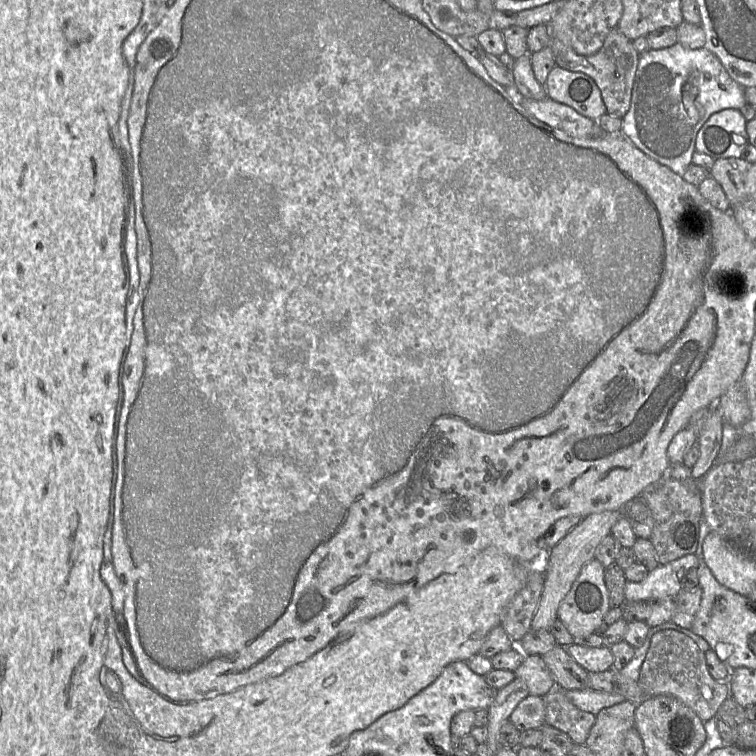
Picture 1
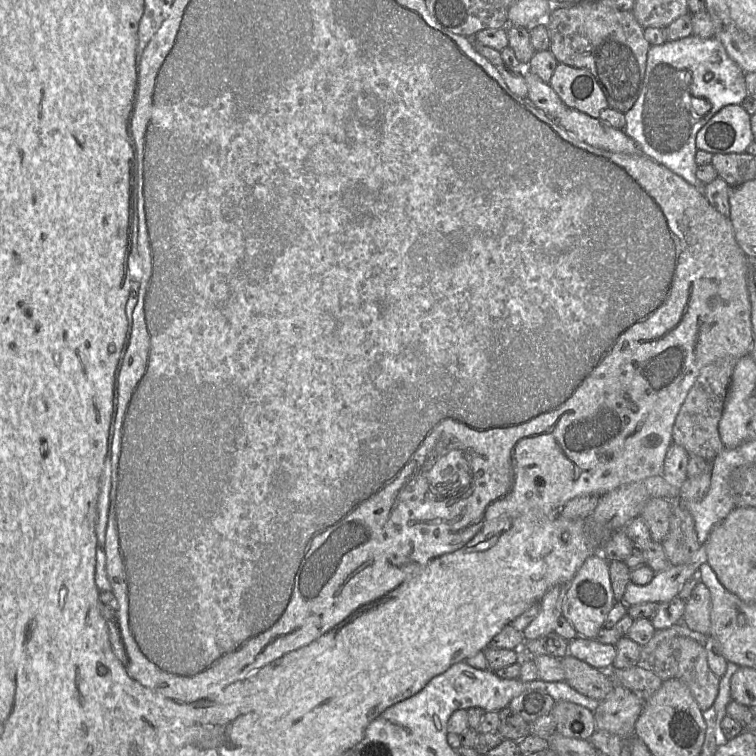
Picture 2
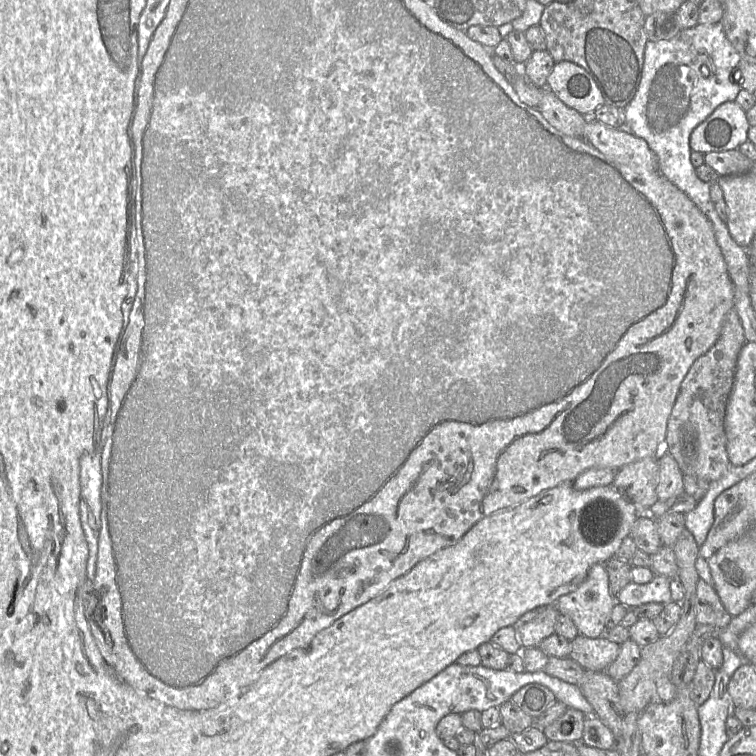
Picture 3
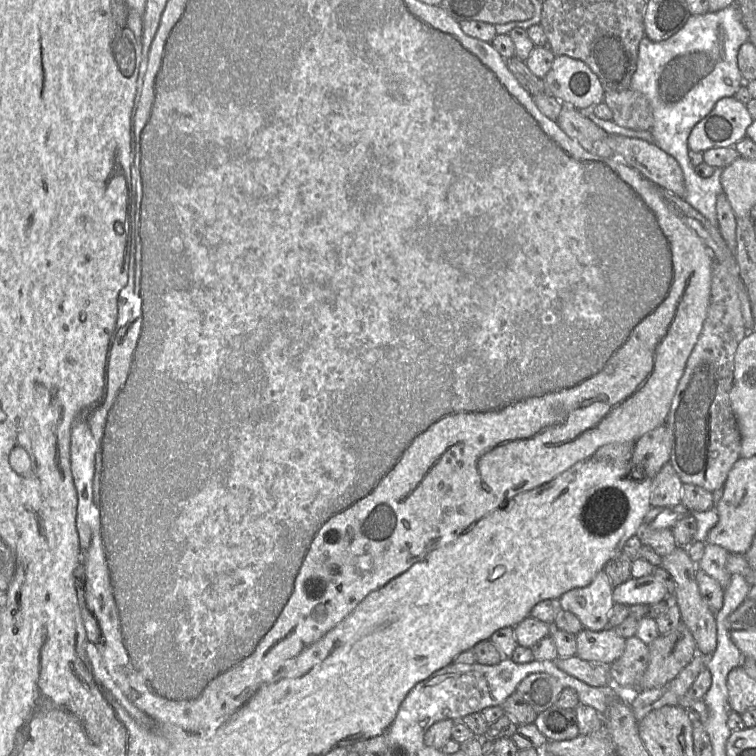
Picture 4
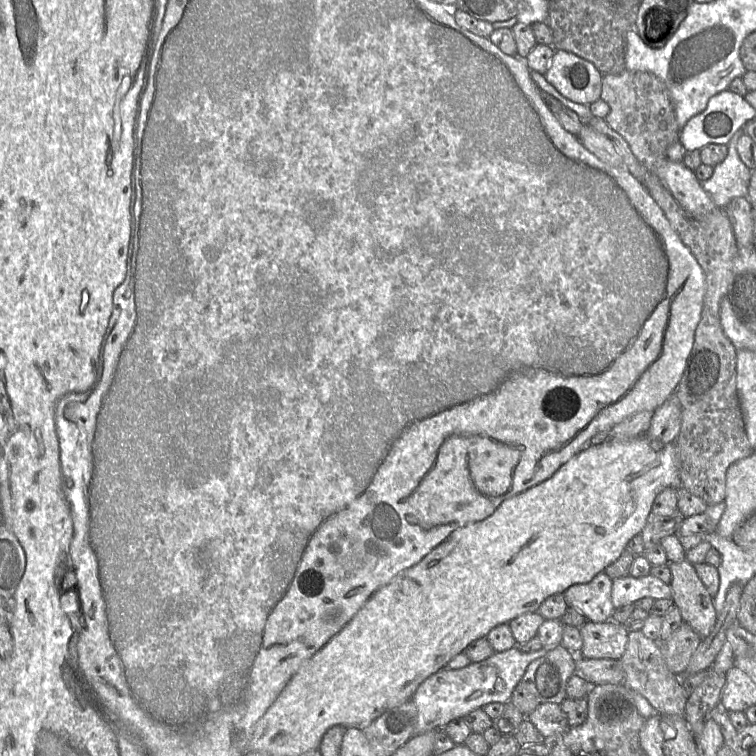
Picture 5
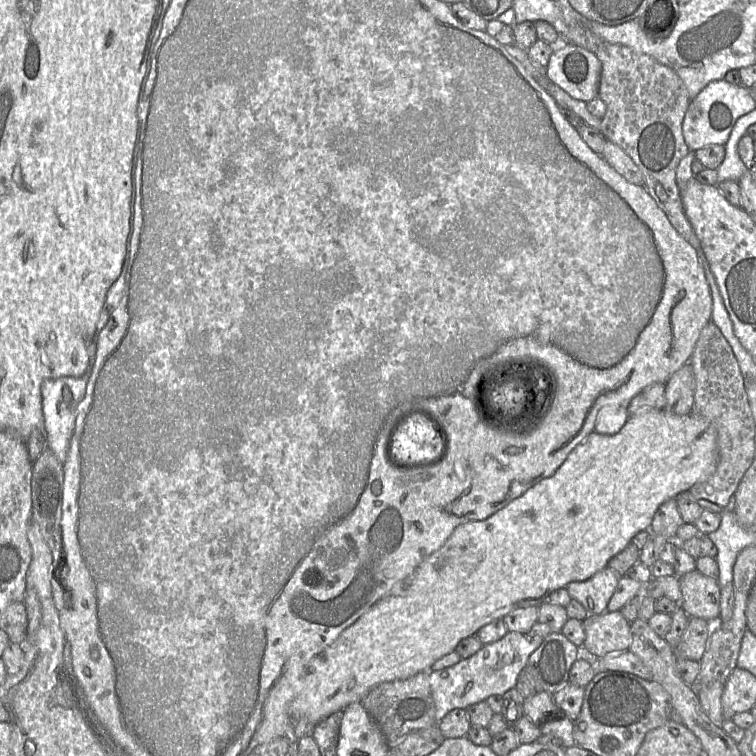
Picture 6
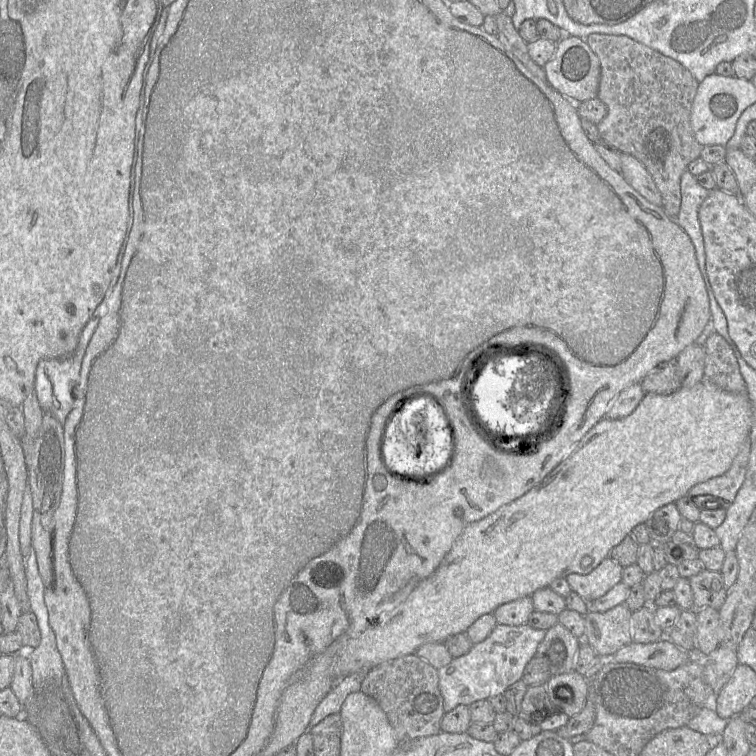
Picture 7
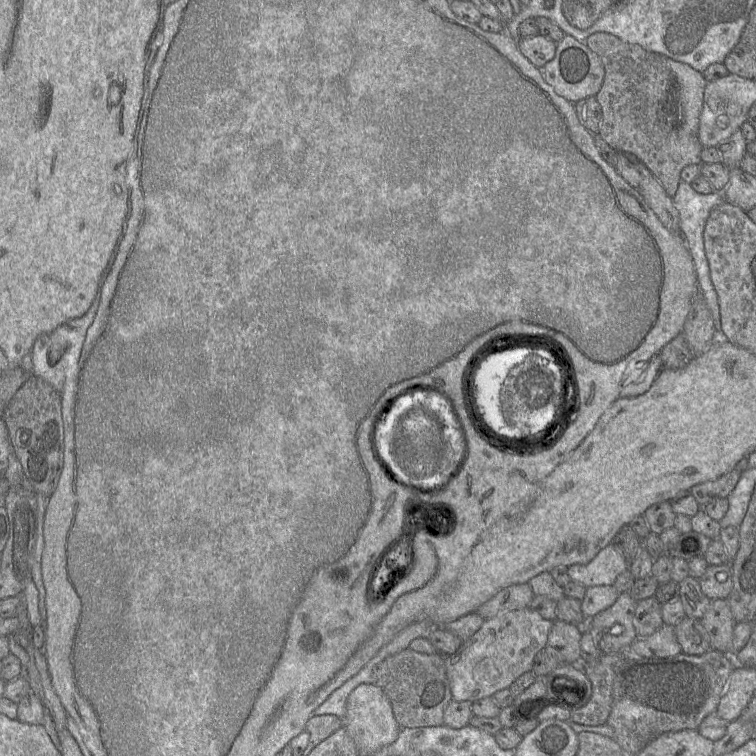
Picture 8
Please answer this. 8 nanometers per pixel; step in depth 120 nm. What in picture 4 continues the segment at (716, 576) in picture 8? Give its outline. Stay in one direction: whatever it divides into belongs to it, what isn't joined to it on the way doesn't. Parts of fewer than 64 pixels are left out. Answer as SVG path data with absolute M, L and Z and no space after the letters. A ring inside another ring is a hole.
M677 547L669 555L662 557L662 563L660 566L663 567L675 581L675 594L671 599L678 605L681 614L681 621L692 633L698 653L704 656L711 655L717 647L715 613L710 610L700 595L695 576L697 566L690 559L686 548L683 547Z

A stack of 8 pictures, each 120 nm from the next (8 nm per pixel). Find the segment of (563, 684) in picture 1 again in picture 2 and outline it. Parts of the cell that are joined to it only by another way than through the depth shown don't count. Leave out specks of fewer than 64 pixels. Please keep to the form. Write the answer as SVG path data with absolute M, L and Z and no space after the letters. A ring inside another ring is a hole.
M569 654L560 662L565 672L564 681L580 694L601 702L614 689L609 670L598 670Z

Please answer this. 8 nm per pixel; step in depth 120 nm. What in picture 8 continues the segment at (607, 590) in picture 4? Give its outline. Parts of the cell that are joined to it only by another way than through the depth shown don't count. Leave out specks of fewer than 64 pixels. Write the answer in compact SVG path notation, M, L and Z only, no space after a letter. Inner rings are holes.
M612 542L587 564L574 564L568 567L572 581L586 588L591 586L613 585L617 576L629 569L629 562L618 546Z

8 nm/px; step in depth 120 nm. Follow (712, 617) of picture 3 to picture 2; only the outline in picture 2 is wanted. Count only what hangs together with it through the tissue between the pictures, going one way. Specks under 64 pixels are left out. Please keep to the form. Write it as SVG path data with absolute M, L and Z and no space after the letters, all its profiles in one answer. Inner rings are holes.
M698 582L690 597L685 601L681 622L692 631L709 635L711 625L710 612L710 592L702 582Z

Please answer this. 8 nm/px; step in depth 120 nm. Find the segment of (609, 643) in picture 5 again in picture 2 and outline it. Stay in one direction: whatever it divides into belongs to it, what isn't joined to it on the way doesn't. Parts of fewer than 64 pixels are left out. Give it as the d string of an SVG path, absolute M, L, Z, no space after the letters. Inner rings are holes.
M576 637L568 642L567 654L598 670L610 670L616 656L616 648L615 645L602 644L593 639Z

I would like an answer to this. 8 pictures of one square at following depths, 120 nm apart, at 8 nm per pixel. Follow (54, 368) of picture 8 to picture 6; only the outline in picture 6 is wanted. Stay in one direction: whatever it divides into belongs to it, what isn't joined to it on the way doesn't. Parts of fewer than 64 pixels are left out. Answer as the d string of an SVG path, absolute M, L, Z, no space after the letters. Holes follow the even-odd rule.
M88 373L81 377L58 377L46 380L41 387L43 424L46 444L64 462L75 429L77 409L83 400Z

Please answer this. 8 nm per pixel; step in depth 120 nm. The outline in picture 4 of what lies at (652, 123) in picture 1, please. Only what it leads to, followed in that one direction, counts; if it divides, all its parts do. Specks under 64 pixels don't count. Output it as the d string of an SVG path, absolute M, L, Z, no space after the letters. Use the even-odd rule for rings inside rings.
M737 3L717 12L690 15L685 25L665 41L653 42L646 36L641 39L637 67L631 80L631 89L642 93L651 105L654 122L650 131L653 142L675 158L682 169L685 184L683 199L712 225L716 225L717 220L717 197L723 193L720 179L724 168L715 168L713 175L707 178L698 176L689 160L688 137L693 127L711 112L719 99L733 97L744 83L737 63L737 54L740 46L748 40L749 32L743 23Z

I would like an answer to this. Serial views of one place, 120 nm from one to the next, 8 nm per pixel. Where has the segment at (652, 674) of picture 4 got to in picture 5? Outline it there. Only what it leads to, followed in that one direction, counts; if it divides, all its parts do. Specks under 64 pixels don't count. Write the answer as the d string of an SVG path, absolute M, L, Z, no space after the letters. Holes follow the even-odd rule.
M685 622L668 639L659 641L668 669L674 674L683 673L701 641L702 638Z

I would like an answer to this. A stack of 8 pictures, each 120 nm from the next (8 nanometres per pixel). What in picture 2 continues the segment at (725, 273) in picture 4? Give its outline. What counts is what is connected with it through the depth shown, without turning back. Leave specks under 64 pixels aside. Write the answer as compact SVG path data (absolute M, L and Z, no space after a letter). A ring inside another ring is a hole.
M723 357L702 368L677 414L672 430L672 441L682 446L689 456L696 455L711 462L724 448L718 424L736 361L732 357Z

